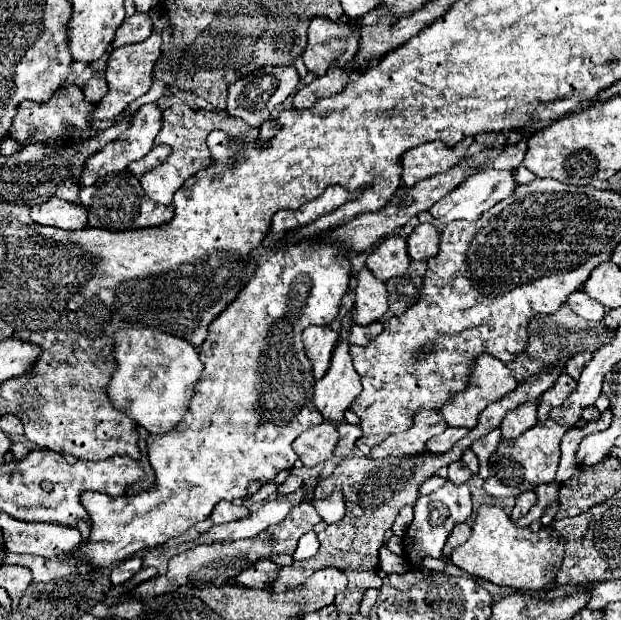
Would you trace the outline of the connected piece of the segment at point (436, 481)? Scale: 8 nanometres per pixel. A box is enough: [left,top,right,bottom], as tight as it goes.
[420,476,446,494]

